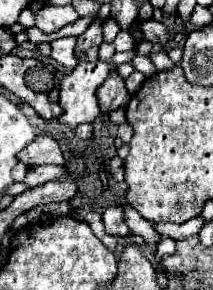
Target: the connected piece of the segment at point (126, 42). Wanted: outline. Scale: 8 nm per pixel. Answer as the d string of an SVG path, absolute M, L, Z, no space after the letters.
M120 31L114 39L114 45L116 45L116 51L130 51L130 49L136 49L136 39L130 31Z

